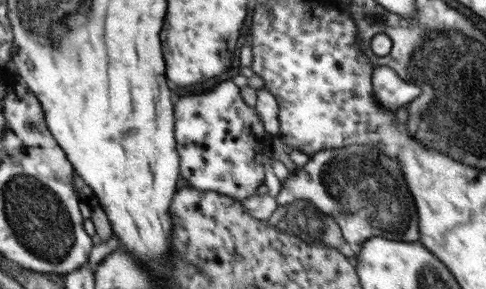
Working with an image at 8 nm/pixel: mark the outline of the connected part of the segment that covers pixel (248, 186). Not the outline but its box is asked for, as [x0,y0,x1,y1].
[174,79,273,201]

